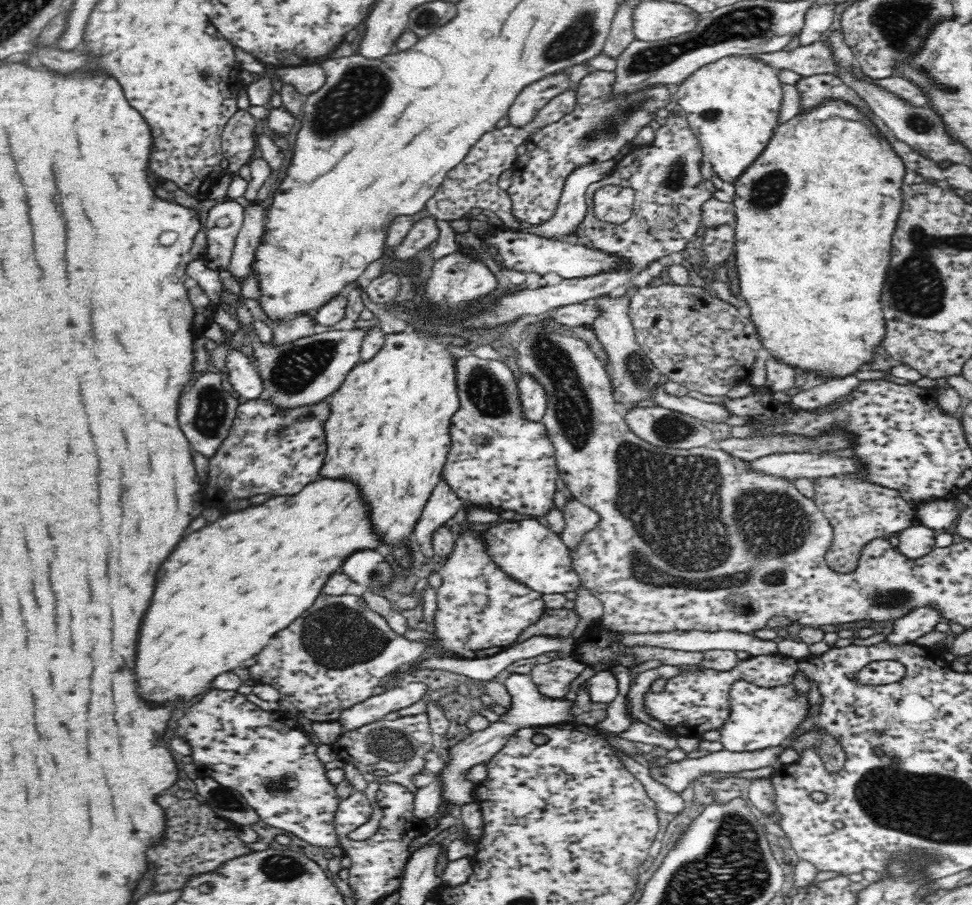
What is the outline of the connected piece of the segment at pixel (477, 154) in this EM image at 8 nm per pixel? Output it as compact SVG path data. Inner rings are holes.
M572 84L572 88L565 92L555 95L542 110L536 113L530 124L524 128L513 128L506 126L501 130L493 130L484 134L478 142L468 151L468 154L452 170L446 173L446 178L438 186L437 193L432 196L424 206L430 212L433 218L438 220L458 220L462 219L472 208L482 208L482 210L491 210L502 221L504 227L524 230L527 224L518 220L512 214L512 202L506 190L498 187L498 176L508 170L517 159L516 148L520 144L525 144L527 139L531 138L532 133L539 131L547 125L552 125L570 114L578 102L578 86Z

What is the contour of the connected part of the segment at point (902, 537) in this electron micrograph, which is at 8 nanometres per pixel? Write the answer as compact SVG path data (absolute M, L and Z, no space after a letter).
M920 523L902 530L897 533L900 544L898 544L899 553L910 560L923 558L929 554L935 547L936 533Z

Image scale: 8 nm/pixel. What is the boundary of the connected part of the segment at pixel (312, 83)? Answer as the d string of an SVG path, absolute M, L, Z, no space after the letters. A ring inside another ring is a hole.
M303 65L278 68L277 74L282 77L282 83L292 84L303 96L318 92L326 83L326 74L321 66Z

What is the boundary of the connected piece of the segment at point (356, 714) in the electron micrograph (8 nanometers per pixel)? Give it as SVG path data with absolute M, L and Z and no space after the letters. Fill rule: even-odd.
M418 682L384 688L376 691L370 698L344 709L339 714L337 722L343 732L346 732L372 724L386 716L393 717L399 710L418 702L426 694L426 690L426 685Z

